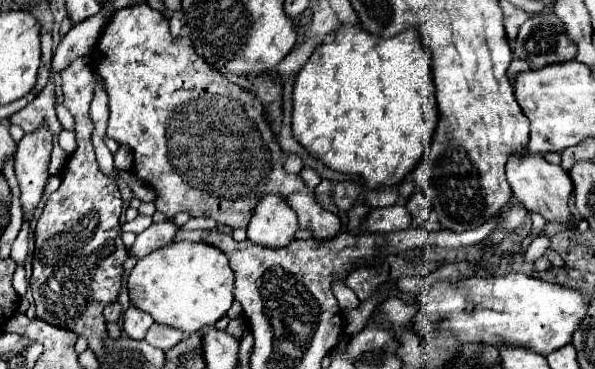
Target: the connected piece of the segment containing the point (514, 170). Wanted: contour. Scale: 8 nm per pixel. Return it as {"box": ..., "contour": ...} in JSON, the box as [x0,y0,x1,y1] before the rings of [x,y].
{"box":[506,154,574,228],"contour":[[[524,154],[522,158],[510,158],[510,162],[506,164],[506,178],[508,178],[508,184],[514,196],[530,212],[538,212],[544,220],[552,224],[564,224],[566,228],[574,228],[572,214],[568,208],[570,194],[572,194],[572,182],[562,166],[552,166],[542,156]]]}

